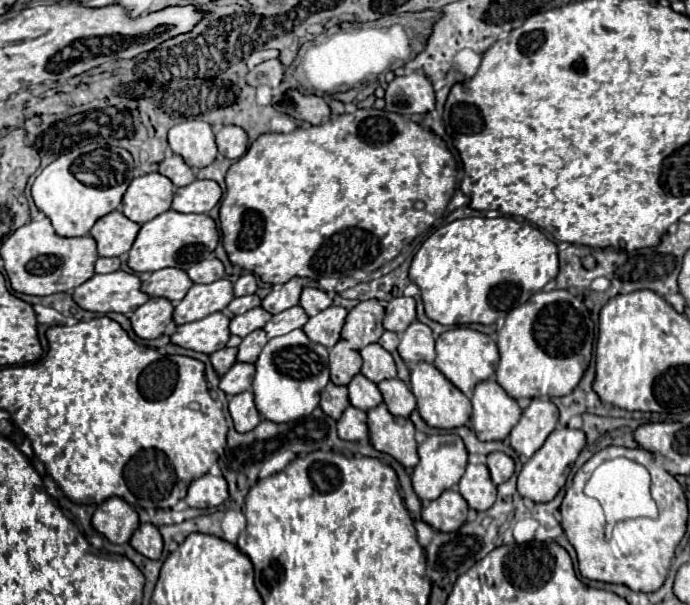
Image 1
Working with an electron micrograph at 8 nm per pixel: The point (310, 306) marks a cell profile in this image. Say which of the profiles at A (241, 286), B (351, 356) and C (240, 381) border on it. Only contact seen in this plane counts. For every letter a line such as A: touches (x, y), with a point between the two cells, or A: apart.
A: apart
B: apart
C: apart

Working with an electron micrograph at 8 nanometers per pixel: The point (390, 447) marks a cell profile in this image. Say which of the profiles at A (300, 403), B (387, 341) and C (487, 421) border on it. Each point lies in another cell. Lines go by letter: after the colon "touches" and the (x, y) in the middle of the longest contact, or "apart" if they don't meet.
A: apart
B: apart
C: apart

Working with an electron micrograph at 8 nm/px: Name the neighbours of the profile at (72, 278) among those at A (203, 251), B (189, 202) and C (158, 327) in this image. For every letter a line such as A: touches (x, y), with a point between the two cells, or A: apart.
A: apart
B: apart
C: apart

